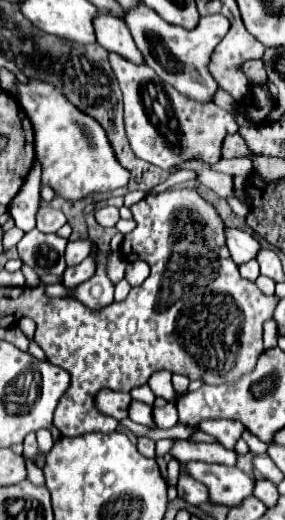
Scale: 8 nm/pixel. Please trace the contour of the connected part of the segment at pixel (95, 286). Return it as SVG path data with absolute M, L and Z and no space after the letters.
M104 267L96 269L96 275L84 283L80 283L74 289L66 289L64 285L58 285L60 297L72 297L86 305L88 309L104 309L114 301L114 283L106 277Z

